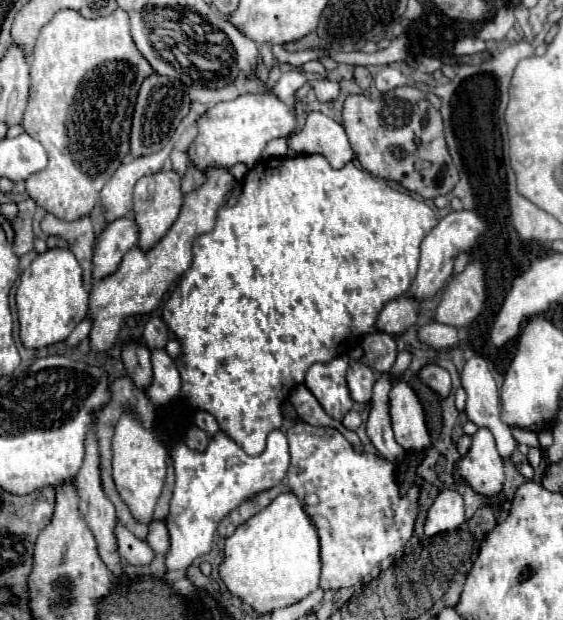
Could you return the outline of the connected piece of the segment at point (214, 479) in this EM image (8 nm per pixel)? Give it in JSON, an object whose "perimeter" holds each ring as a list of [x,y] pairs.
{"perimeter":[[[272,431],[266,441],[266,449],[258,457],[246,455],[226,433],[218,433],[204,453],[184,449],[182,443],[172,449],[176,487],[170,501],[170,513],[166,517],[170,533],[170,551],[166,555],[166,581],[188,601],[198,601],[196,587],[186,579],[186,569],[206,553],[210,553],[214,543],[216,525],[242,501],[252,495],[278,485],[288,469],[288,441],[282,431]]]}

